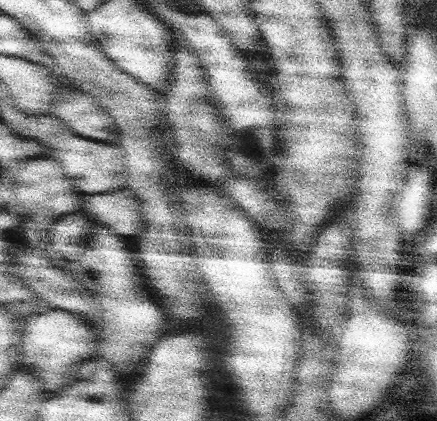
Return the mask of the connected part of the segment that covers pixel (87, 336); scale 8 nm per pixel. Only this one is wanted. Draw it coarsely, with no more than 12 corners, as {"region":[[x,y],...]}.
{"region":[[62,309],[24,322],[18,363],[46,391],[97,353],[86,319]]}

